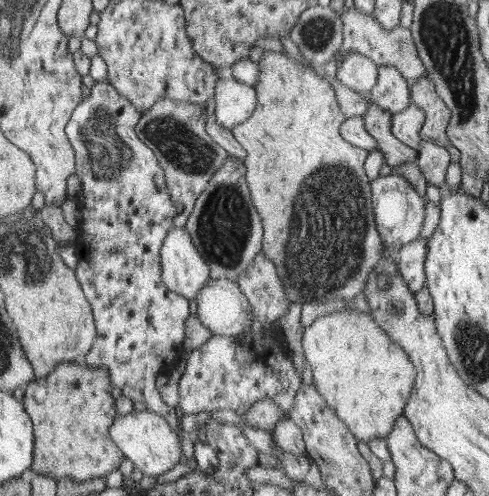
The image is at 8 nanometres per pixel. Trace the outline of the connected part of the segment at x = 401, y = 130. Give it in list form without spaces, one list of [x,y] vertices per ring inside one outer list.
[[[411,102],[408,108],[392,115],[391,131],[400,142],[418,150],[423,142],[420,131],[424,124],[424,110]]]

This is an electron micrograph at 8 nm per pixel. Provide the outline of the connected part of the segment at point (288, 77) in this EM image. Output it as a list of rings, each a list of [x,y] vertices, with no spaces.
[[[264,50],[258,62],[258,80],[254,87],[258,92],[258,108],[248,120],[231,131],[247,149],[247,160],[244,162],[247,184],[263,222],[261,252],[275,262],[284,290],[291,301],[324,304],[330,300],[352,300],[362,292],[370,272],[382,258],[384,244],[375,224],[371,180],[364,171],[368,152],[342,138],[339,130],[346,116],[338,104],[334,88],[316,72],[317,67],[314,70],[312,64],[308,66],[306,59],[299,62],[289,58],[286,52]]]

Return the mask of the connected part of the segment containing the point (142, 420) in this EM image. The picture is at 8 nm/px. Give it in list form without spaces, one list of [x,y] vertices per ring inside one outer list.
[[[134,410],[120,415],[111,426],[110,436],[116,447],[124,452],[128,460],[132,461],[134,467],[142,471],[144,476],[158,477],[180,464],[181,442],[163,415],[148,410]]]

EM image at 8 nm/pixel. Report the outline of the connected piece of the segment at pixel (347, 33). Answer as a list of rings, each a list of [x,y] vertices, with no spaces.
[[[345,8],[345,12],[344,16],[340,16],[343,21],[341,48],[344,53],[362,53],[379,67],[393,67],[399,71],[410,87],[422,75],[428,75],[428,70],[418,54],[411,29],[398,26],[394,30],[384,30],[372,15],[363,14],[356,8]]]

